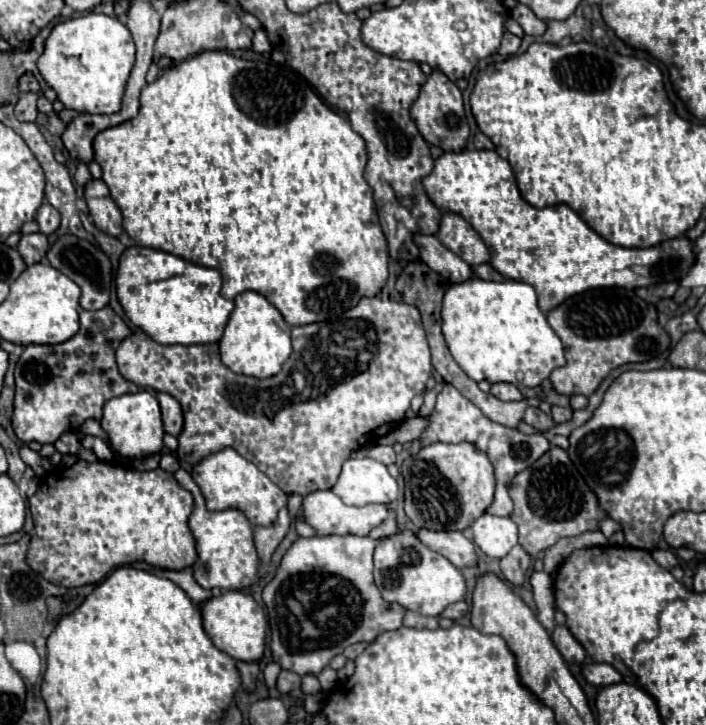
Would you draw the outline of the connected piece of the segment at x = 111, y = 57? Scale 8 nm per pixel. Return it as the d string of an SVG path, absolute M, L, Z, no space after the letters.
M88 12L54 26L38 58L38 70L66 108L90 114L114 114L120 110L134 62L136 46L126 24L114 16Z

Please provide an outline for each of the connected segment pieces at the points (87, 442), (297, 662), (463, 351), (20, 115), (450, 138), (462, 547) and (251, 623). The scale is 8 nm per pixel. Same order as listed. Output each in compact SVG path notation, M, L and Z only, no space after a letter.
M84 436L82 438L82 446L92 450L98 456L98 460L102 460L102 462L112 462L114 460L112 450L100 438L96 438L96 436Z
M312 536L298 538L284 554L276 576L262 592L270 620L272 656L284 670L292 670L300 676L318 676L334 656L344 652L346 646L370 642L382 632L398 630L402 626L406 610L396 602L386 602L374 584L374 546L376 540L368 536Z
M474 278L462 284L452 284L448 288L448 294L444 294L442 334L446 338L446 344L454 360L474 382L480 382L480 380L488 380L490 384L510 382L516 386L536 388L546 378L550 378L550 372L554 368L560 368L566 364L564 346L560 338L556 336L556 332L550 328L542 310L538 308L536 290L526 282L516 282L516 280L486 282L486 280Z
M26 92L20 96L20 100L14 106L14 114L20 122L34 122L38 116L36 110L36 102L38 102L38 94L36 92Z
M434 70L426 84L420 90L420 96L412 104L410 116L414 124L418 126L420 134L428 144L440 146L444 152L462 152L466 148L466 140L470 136L468 122L464 116L464 104L462 104L462 92L454 82L450 82L442 72Z
M420 530L420 540L430 546L430 550L436 550L438 554L444 554L454 566L468 568L478 564L476 548L474 544L464 538L462 532L434 532L434 530Z
M228 590L216 598L210 598L202 606L202 620L208 638L218 650L244 662L262 658L266 645L266 616L262 606L250 594Z

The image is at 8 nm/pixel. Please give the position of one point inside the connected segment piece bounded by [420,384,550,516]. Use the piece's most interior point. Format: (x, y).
(455, 419)

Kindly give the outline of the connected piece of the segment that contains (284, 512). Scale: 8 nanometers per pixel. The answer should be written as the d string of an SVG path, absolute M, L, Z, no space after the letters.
M284 506L280 512L278 512L278 518L276 522L272 522L270 526L256 526L254 528L254 538L256 538L256 548L260 550L260 560L262 564L270 562L270 556L274 554L276 546L282 542L282 538L286 536L288 528L290 528L290 512L288 508Z

